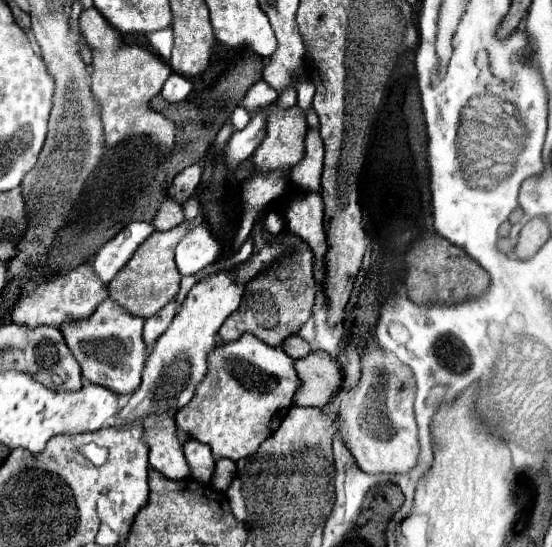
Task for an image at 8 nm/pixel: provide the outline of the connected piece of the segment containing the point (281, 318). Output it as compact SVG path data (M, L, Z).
M262 218L256 220L252 236L254 236L254 252L260 250L264 242L282 242L282 244L294 246L294 252L288 258L284 258L280 264L276 264L274 268L258 274L256 280L248 282L246 296L250 300L242 300L240 310L236 310L236 314L232 314L228 322L224 322L224 326L220 328L220 340L228 344L248 332L248 334L254 334L258 340L262 340L268 346L280 346L288 336L296 334L312 314L314 296L316 296L316 284L312 276L312 256L314 254L306 242L298 240L290 232L282 232L278 236L268 234L262 228Z

